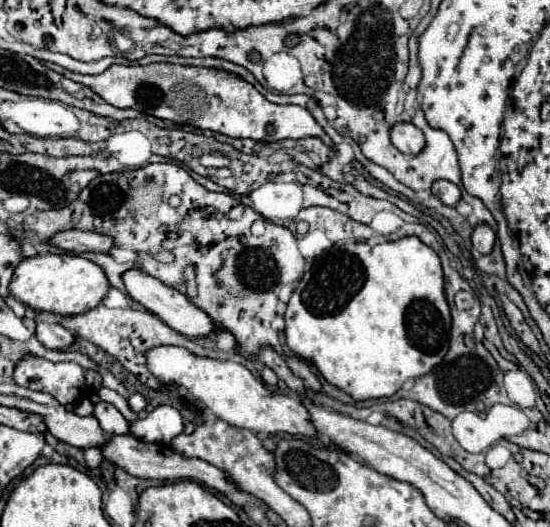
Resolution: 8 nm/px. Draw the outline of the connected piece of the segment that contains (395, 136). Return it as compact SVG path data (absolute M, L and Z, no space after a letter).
M401 121L391 127L391 143L405 155L415 155L423 149L425 137L419 127L415 127L411 121Z

